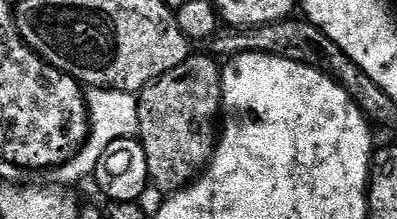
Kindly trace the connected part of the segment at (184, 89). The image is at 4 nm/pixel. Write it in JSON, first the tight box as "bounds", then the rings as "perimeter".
{"bounds":[138,56,222,195],"perimeter":[[[188,56],[182,64],[174,67],[148,85],[138,97],[140,103],[140,132],[138,140],[144,146],[148,160],[148,176],[151,184],[171,195],[180,192],[196,180],[211,162],[218,140],[218,118],[222,113],[222,69],[212,57]]]}

